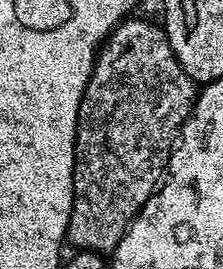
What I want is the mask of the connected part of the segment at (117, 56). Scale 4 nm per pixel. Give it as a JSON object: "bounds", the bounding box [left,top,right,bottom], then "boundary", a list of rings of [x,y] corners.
{"bounds":[66,16,197,252],"boundary":[[[131,16],[120,22],[112,30],[111,35],[107,37],[107,41],[99,47],[95,55],[95,67],[91,73],[89,84],[83,93],[81,108],[79,109],[79,123],[75,129],[75,171],[73,172],[73,192],[75,195],[73,196],[73,208],[67,225],[66,241],[70,245],[72,242],[75,248],[83,252],[110,252],[115,249],[116,244],[121,240],[121,236],[126,232],[131,219],[138,214],[139,209],[147,203],[149,196],[155,193],[160,185],[165,174],[167,160],[170,158],[172,149],[179,137],[180,129],[186,122],[197,97],[197,84],[181,68],[181,64],[167,39],[166,29],[162,25],[156,24],[154,26],[153,23],[146,22],[143,18],[135,17]]]}

